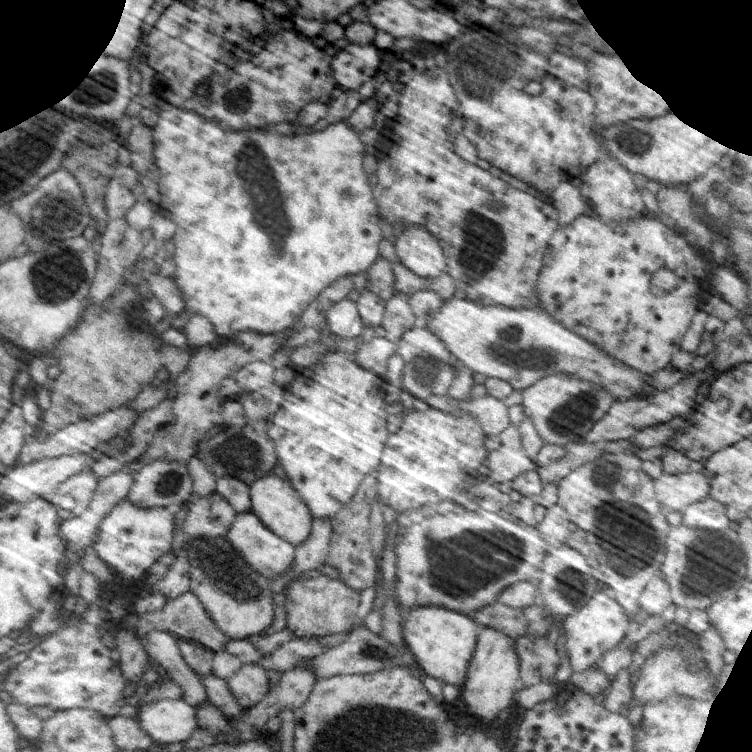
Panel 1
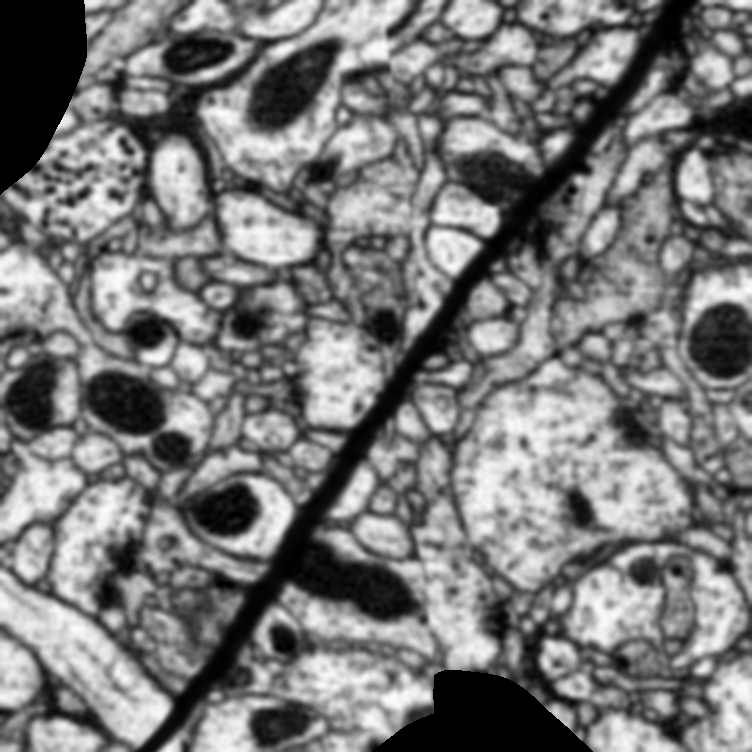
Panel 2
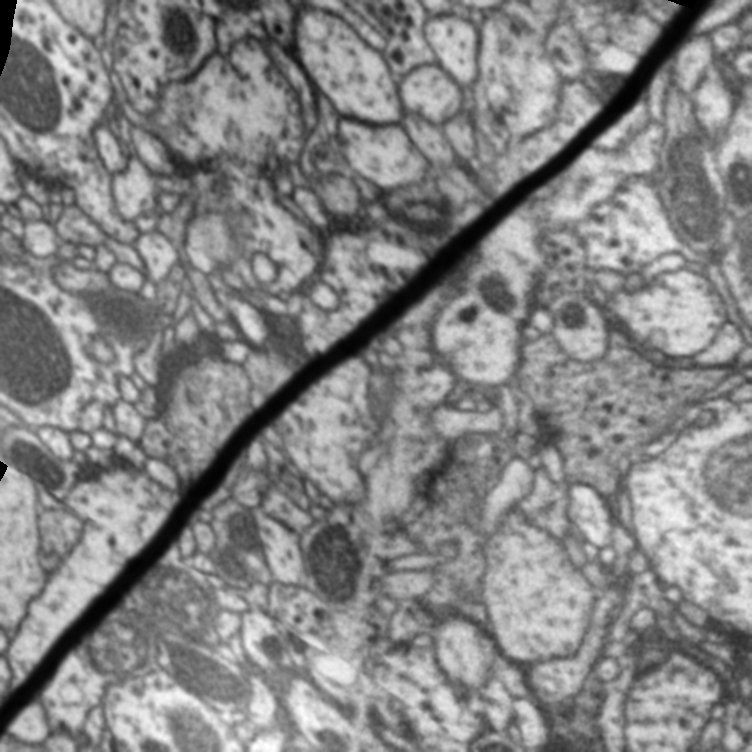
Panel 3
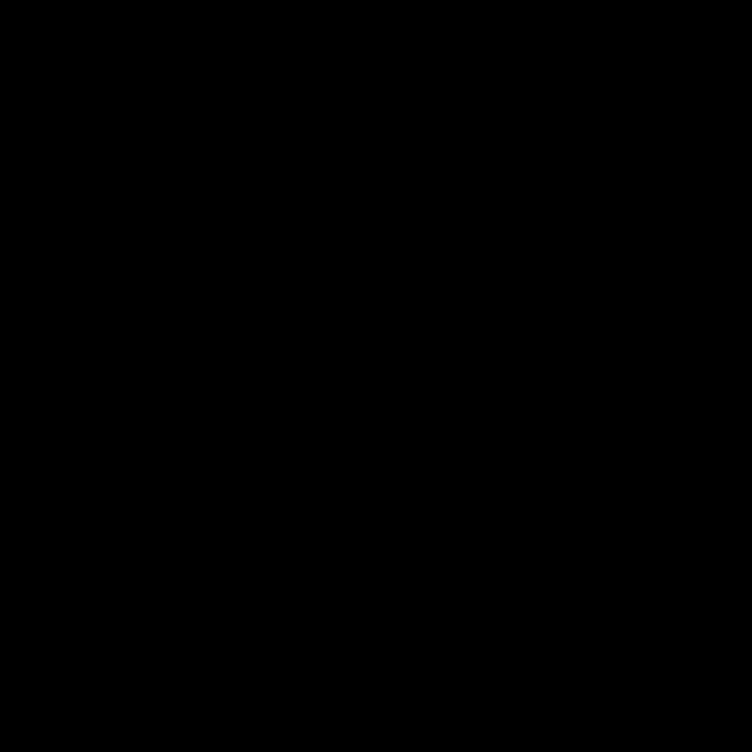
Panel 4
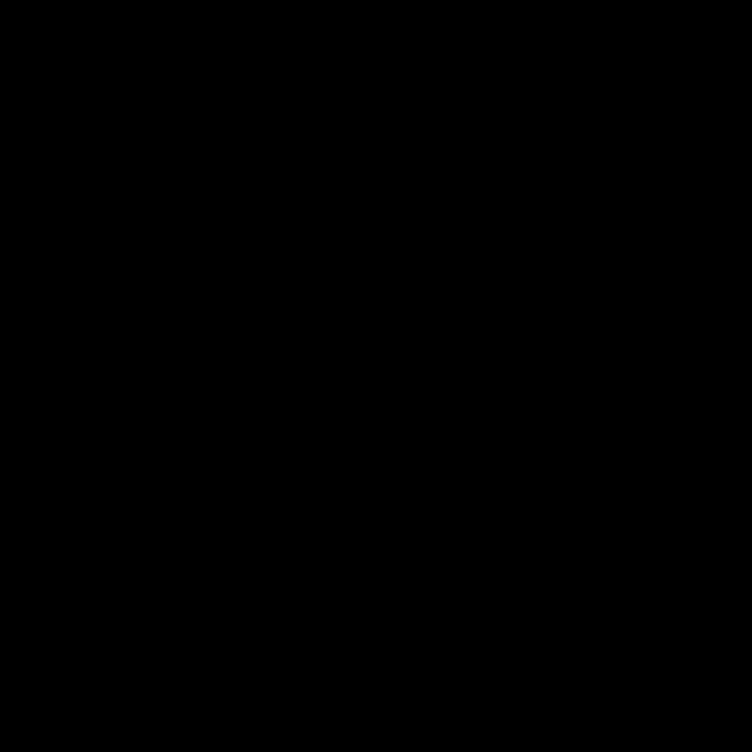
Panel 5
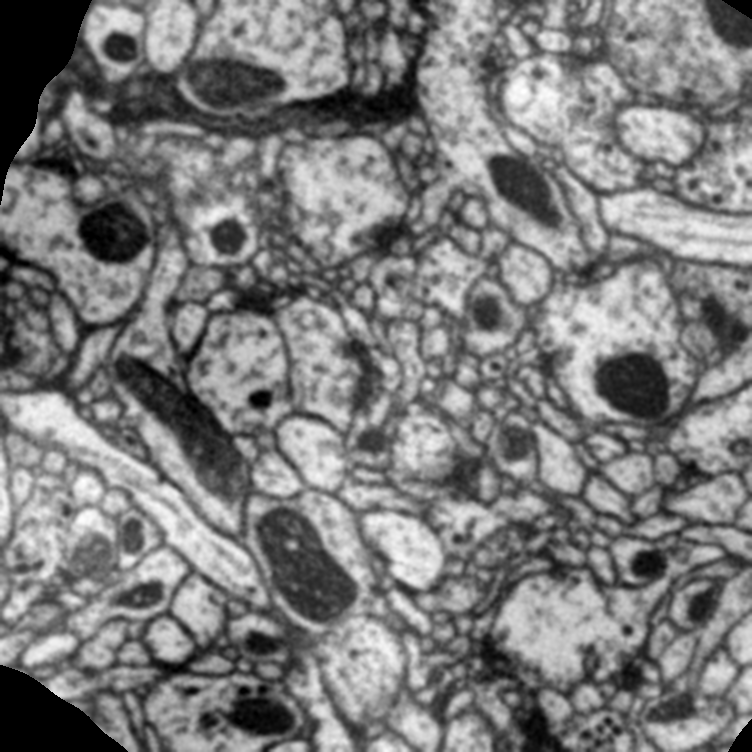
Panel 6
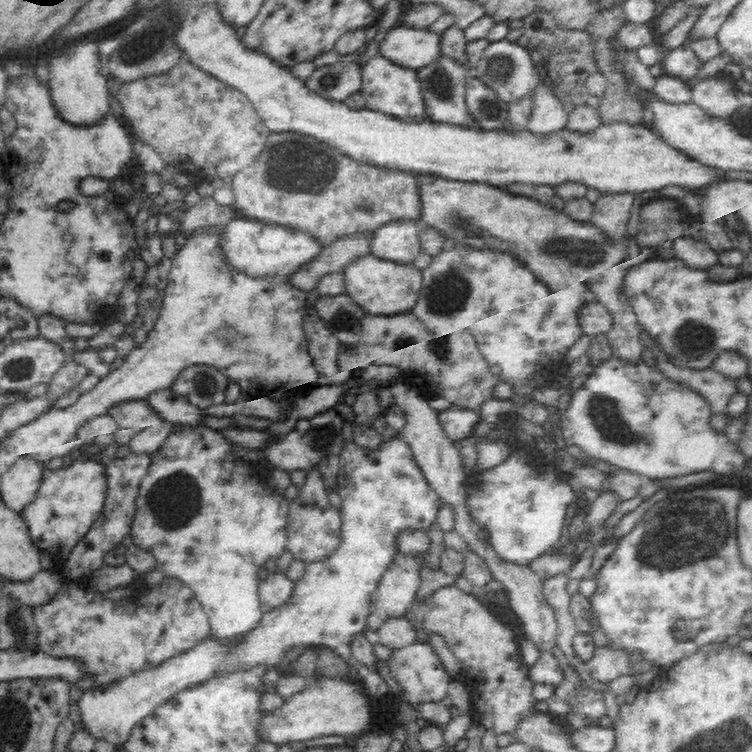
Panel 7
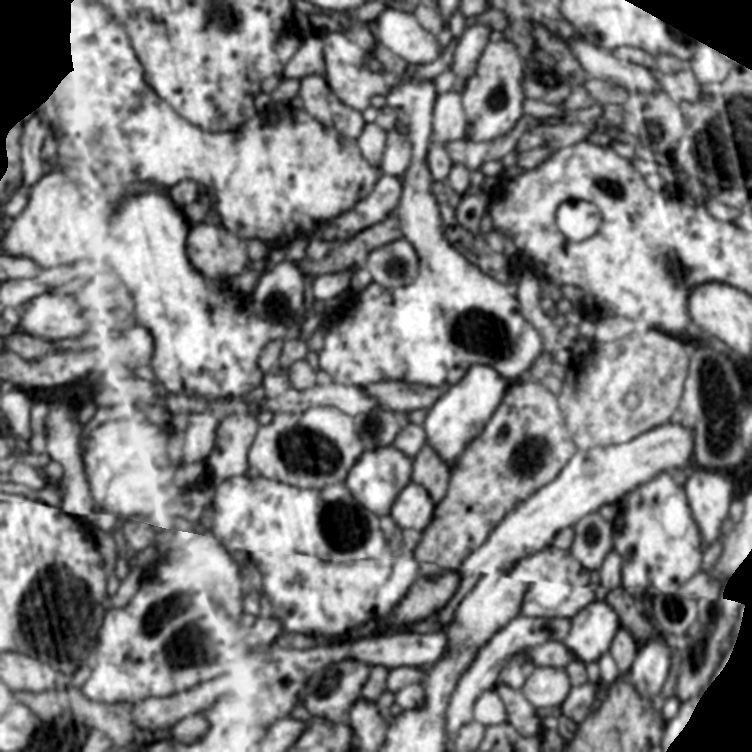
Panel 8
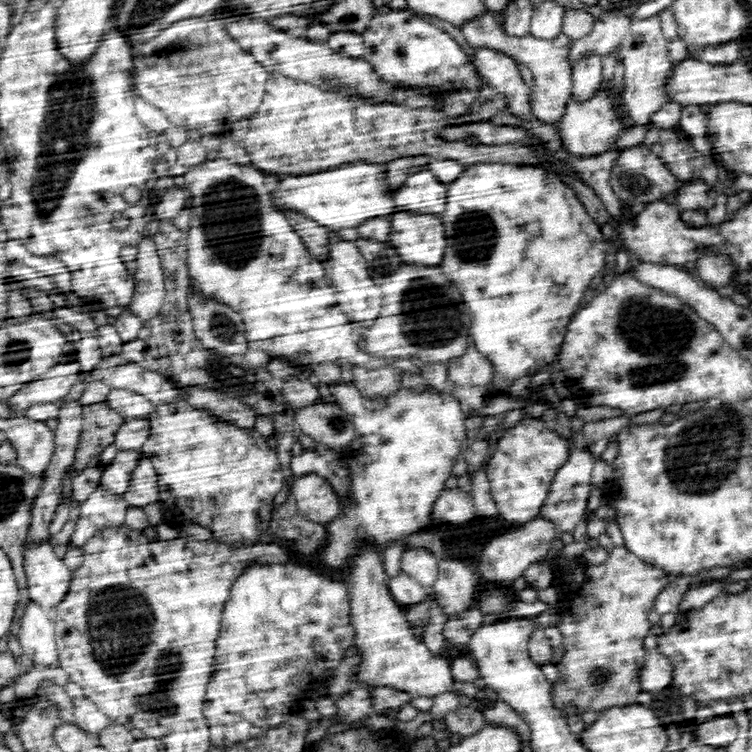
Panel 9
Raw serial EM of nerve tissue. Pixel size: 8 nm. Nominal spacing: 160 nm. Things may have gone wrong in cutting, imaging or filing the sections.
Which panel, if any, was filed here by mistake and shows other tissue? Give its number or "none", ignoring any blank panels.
3

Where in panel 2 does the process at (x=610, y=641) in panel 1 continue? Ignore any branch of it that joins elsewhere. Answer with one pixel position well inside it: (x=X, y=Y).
(x=116, y=295)

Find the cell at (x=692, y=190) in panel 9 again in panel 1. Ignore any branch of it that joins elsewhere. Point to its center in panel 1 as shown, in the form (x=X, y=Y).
(x=8, y=439)

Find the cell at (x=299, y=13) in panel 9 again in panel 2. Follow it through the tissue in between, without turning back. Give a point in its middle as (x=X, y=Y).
(x=269, y=121)

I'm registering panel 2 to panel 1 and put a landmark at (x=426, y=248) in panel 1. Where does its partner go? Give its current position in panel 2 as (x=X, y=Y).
(x=397, y=554)

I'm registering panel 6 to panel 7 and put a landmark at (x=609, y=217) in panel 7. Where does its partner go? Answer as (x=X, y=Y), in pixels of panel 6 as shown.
(x=77, y=381)

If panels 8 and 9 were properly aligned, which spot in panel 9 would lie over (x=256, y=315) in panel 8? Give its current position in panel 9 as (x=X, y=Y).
(x=346, y=430)

